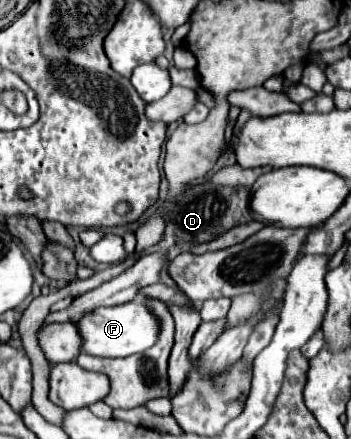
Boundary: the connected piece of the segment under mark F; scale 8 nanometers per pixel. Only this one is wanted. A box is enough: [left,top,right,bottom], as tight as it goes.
[76,301,160,357]

